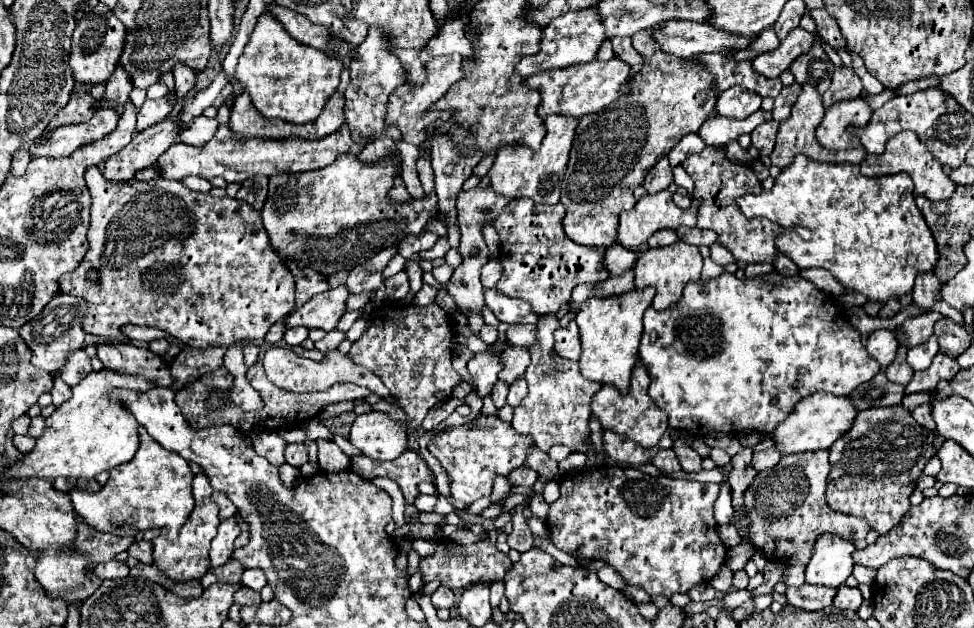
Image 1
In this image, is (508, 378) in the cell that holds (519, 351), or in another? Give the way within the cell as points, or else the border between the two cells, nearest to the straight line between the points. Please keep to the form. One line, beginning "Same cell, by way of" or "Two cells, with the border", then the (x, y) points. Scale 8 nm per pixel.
Same cell, by way of (517, 365)

